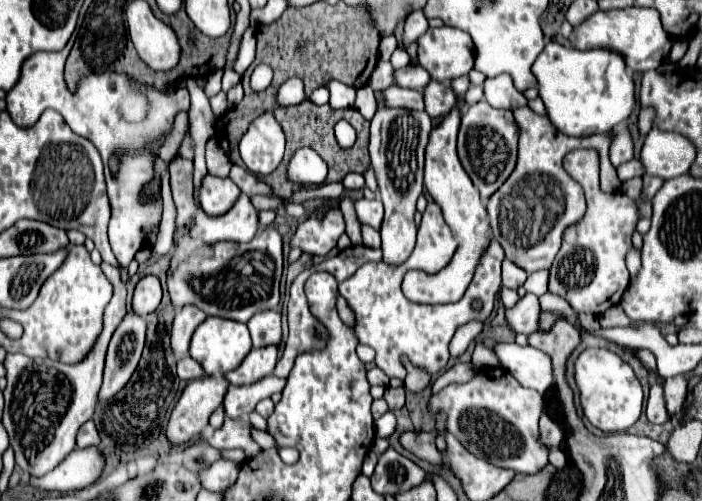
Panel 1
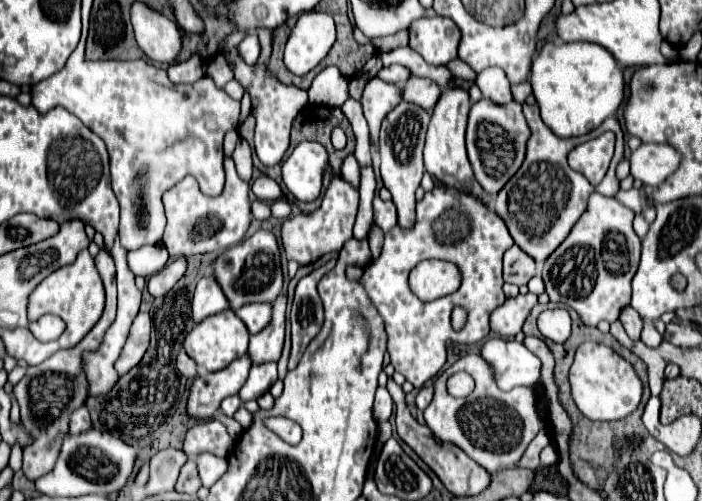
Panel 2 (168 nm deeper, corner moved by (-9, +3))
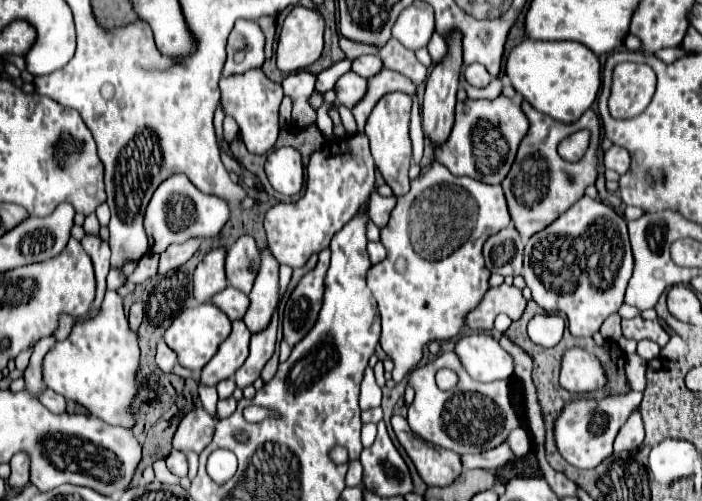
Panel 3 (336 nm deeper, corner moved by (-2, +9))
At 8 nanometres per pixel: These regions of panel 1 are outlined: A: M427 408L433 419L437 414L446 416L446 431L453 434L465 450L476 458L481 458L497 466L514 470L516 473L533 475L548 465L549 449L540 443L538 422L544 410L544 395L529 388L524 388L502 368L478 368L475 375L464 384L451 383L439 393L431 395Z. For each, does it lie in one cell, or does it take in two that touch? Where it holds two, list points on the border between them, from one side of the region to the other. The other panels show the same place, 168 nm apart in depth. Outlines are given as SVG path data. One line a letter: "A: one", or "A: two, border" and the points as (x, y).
A: one

